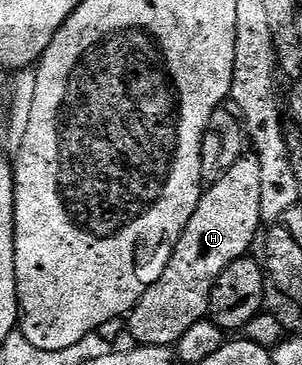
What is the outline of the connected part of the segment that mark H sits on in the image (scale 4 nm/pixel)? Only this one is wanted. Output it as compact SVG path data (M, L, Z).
M245 156L222 176L222 180L211 183L201 193L198 208L194 208L194 216L190 216L190 224L182 232L174 252L170 256L170 264L158 276L158 280L146 293L136 301L131 314L127 315L128 334L137 346L171 346L175 347L187 330L198 320L202 320L208 313L210 296L218 276L234 260L245 257L248 250L256 242L256 233L262 230L260 221L260 205L262 204L262 168L258 168L258 160L254 156Z

